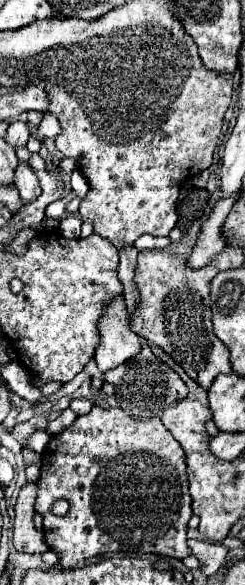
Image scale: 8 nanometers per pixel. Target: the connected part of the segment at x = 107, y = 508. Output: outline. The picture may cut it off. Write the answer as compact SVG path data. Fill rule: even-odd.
M93 407L87 415L81 415L75 419L75 423L71 427L67 427L65 431L57 433L51 437L51 441L47 443L45 451L43 451L43 465L41 465L41 477L39 477L39 493L37 493L37 501L35 501L35 511L43 515L43 533L45 533L45 543L51 551L55 551L59 555L57 561L57 569L73 569L77 563L97 557L97 555L107 555L107 553L153 553L153 555L161 555L161 557L173 557L183 561L185 557L191 555L191 549L187 547L187 523L191 519L191 497L189 497L189 485L187 485L187 471L185 471L185 451L181 449L181 445L173 439L173 435L165 429L165 425L161 423L159 417L153 419L133 419L131 415L127 415L123 409L101 409L101 407ZM57 499L65 499L69 501L69 513L65 517L55 517L49 515L49 505Z

